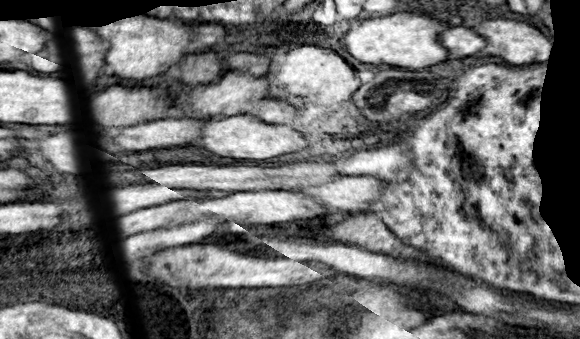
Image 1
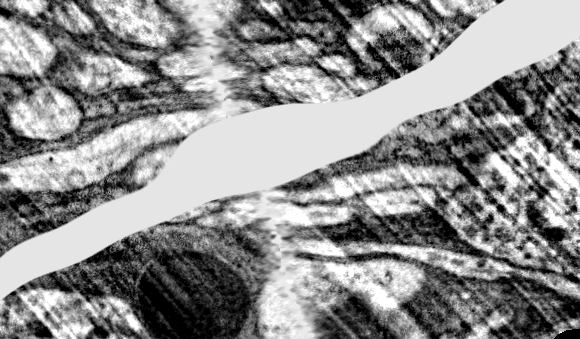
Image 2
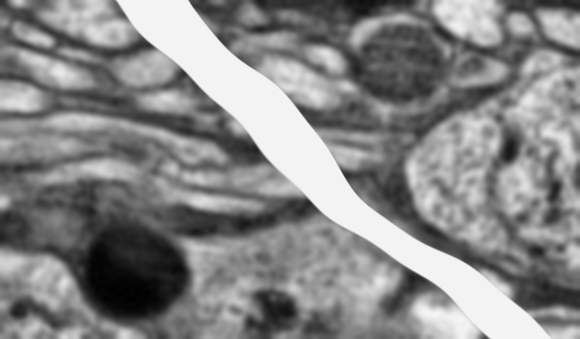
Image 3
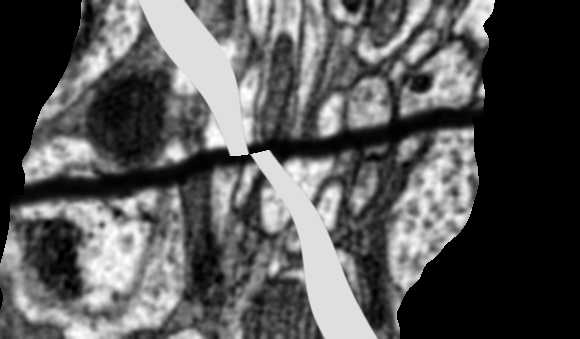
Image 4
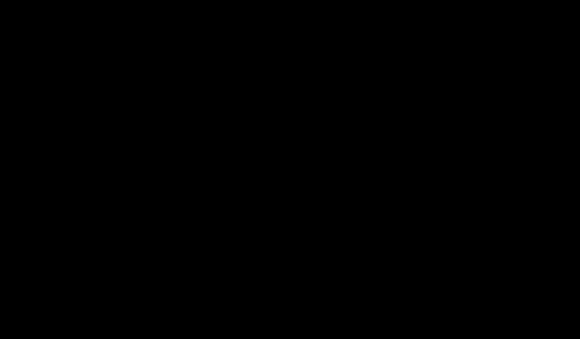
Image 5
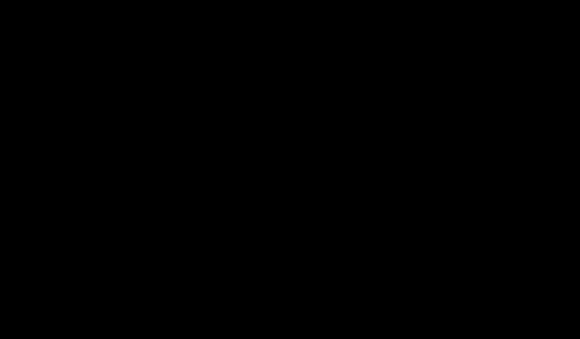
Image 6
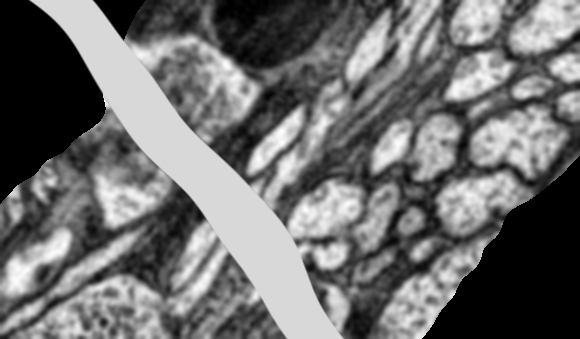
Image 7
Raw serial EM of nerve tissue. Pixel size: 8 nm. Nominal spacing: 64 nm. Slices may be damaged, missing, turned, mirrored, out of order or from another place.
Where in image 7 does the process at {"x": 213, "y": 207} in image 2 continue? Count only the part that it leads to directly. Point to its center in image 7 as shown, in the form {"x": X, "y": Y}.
{"x": 370, "y": 49}

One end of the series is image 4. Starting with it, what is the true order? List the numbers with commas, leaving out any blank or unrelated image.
4, 3, 7, 2, 1

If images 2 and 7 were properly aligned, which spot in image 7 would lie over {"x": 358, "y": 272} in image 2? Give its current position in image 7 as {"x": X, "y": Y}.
{"x": 156, "y": 180}

